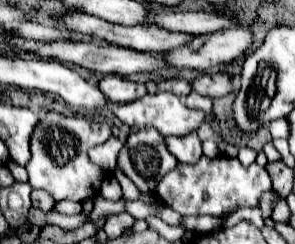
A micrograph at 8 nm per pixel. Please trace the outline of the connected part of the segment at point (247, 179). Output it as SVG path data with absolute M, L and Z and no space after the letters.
M201 156L197 164L179 164L175 170L165 174L165 178L161 178L157 186L157 198L183 216L209 214L217 218L227 218L239 208L259 206L261 194L269 192L271 188L271 178L267 170L259 164L251 164L249 168L245 168L237 158Z

